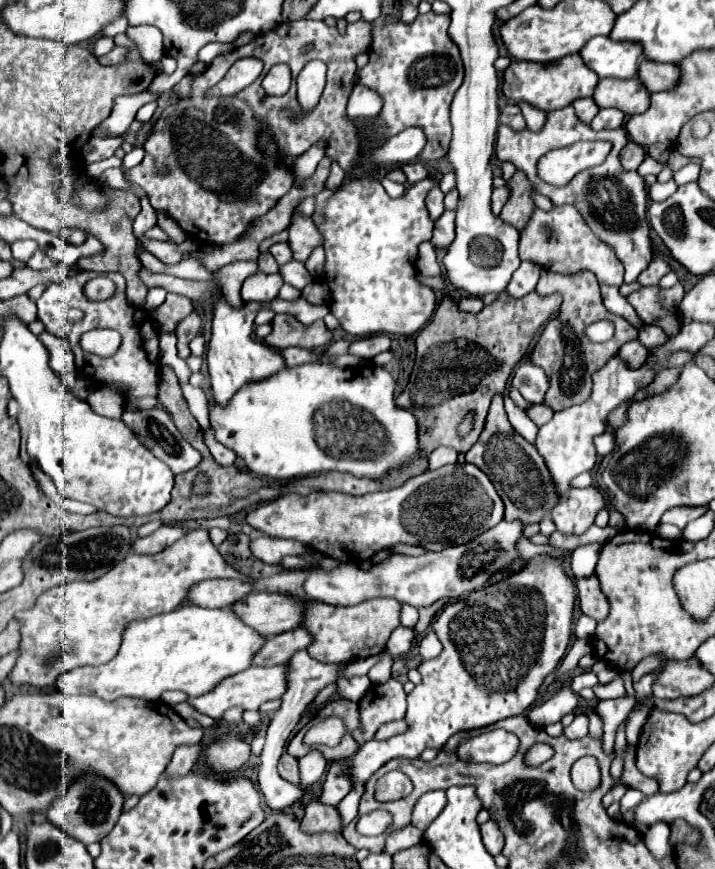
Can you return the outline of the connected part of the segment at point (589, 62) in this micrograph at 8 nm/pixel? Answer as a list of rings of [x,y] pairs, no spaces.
[[[608,37],[590,39],[578,53],[588,69],[592,69],[600,79],[616,77],[616,79],[632,79],[636,77],[636,69],[640,63],[640,45],[632,45],[632,41],[608,41]]]

